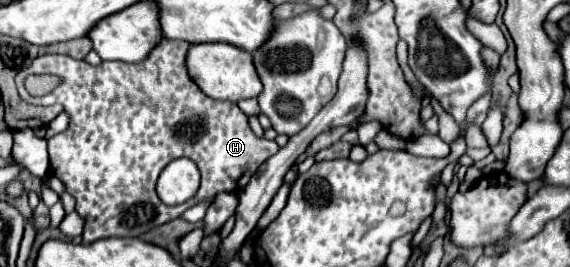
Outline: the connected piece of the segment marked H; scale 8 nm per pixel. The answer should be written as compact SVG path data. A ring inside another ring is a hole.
M162 40L152 54L140 64L128 62L102 62L100 66L90 66L84 60L74 60L70 56L60 54L44 54L32 60L32 64L16 74L16 86L20 96L30 104L54 104L60 102L64 110L70 114L70 126L62 134L56 134L48 140L50 152L50 174L62 180L66 192L76 200L76 212L84 220L82 242L90 244L100 238L138 238L144 232L162 226L178 216L182 216L188 208L202 204L204 200L214 198L218 192L236 192L238 180L248 170L248 180L256 168L268 160L268 156L276 154L280 148L274 140L258 138L250 124L248 116L234 102L212 100L200 92L196 82L188 76L186 68L186 52L188 44L182 40ZM28 74L56 74L64 82L42 98L34 98L24 88L24 78ZM180 156L188 156L196 162L202 174L200 190L194 198L184 202L184 206L166 206L160 202L154 186L162 168Z

